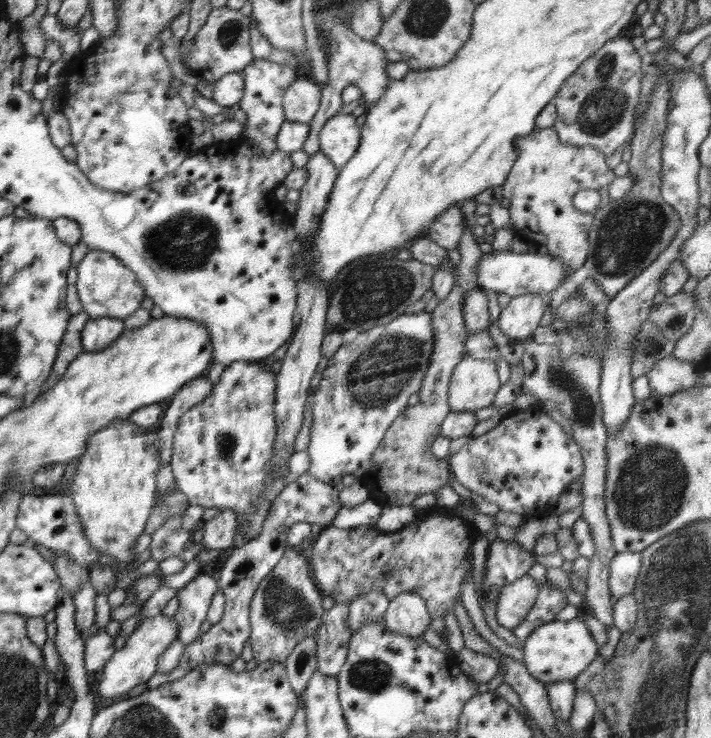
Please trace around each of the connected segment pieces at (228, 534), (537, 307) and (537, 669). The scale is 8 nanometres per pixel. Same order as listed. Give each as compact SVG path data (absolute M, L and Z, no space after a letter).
M229 509L221 511L213 519L204 521L201 524L203 528L201 543L204 544L206 549L228 551L233 544L237 528L237 516Z
M522 294L512 297L506 308L501 309L499 328L504 336L520 342L529 341L540 320L546 304L540 294Z
M580 618L552 621L530 633L523 647L526 670L540 682L550 685L562 680L572 681L598 654L598 643L590 636L588 626Z

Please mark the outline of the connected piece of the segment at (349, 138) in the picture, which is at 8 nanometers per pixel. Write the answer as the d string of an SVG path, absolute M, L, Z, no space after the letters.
M336 113L318 133L319 150L341 169L354 156L360 144L361 127L352 113Z

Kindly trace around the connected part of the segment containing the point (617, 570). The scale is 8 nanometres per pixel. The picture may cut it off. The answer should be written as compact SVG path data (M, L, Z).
M641 552L616 553L609 569L609 589L612 597L633 596L641 572Z

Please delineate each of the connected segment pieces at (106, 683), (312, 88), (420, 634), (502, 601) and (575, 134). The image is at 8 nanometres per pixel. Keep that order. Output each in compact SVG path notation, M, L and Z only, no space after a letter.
M162 614L154 618L146 618L141 625L134 630L131 636L125 641L123 648L116 649L116 652L110 657L110 660L103 668L102 678L98 684L98 700L114 700L138 684L147 682L157 673L156 662L162 652L168 648L168 645L178 638L178 624L176 618L168 618Z
M298 77L283 97L286 120L309 123L321 104L322 86L311 77Z
M414 592L390 599L383 618L388 629L408 638L423 638L433 620L425 600Z
M532 576L518 578L502 587L498 593L498 600L496 600L498 624L508 630L514 630L514 627L524 621L524 617L534 606L538 593L538 584Z
M618 36L582 62L551 101L556 108L552 127L560 142L594 147L608 157L635 133L636 106L644 76L641 55L642 51L636 50L630 39Z

